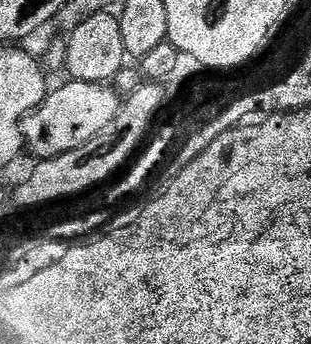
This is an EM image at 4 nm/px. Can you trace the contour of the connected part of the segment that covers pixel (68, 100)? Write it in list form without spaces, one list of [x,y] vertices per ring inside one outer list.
[[[72,79],[66,82],[54,93],[53,90],[46,92],[45,102],[21,123],[25,149],[37,161],[50,161],[52,157],[75,151],[75,147],[83,147],[83,143],[95,139],[99,131],[121,116],[122,98],[108,84],[83,83]]]

